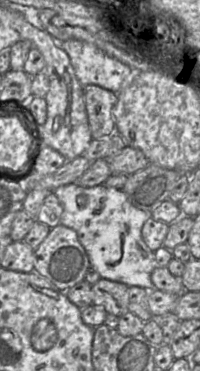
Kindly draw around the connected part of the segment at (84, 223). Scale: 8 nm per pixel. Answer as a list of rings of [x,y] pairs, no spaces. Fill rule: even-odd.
[[[78,183],[62,185],[55,190],[63,206],[60,224],[76,231],[78,240],[85,248],[91,267],[101,278],[139,286],[146,290],[156,289],[151,280],[151,273],[157,267],[154,252],[142,238],[142,227],[150,214],[136,208],[121,189],[103,184],[83,187]]]

